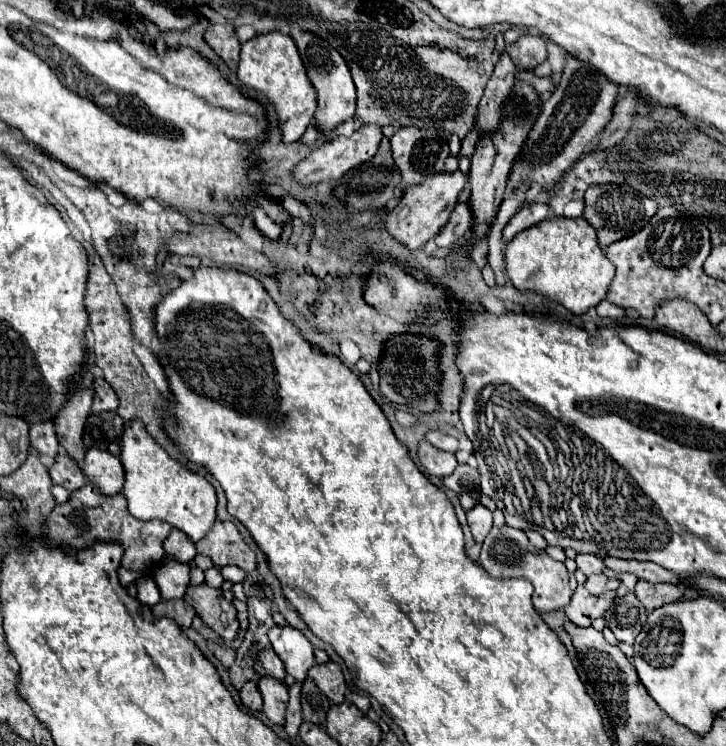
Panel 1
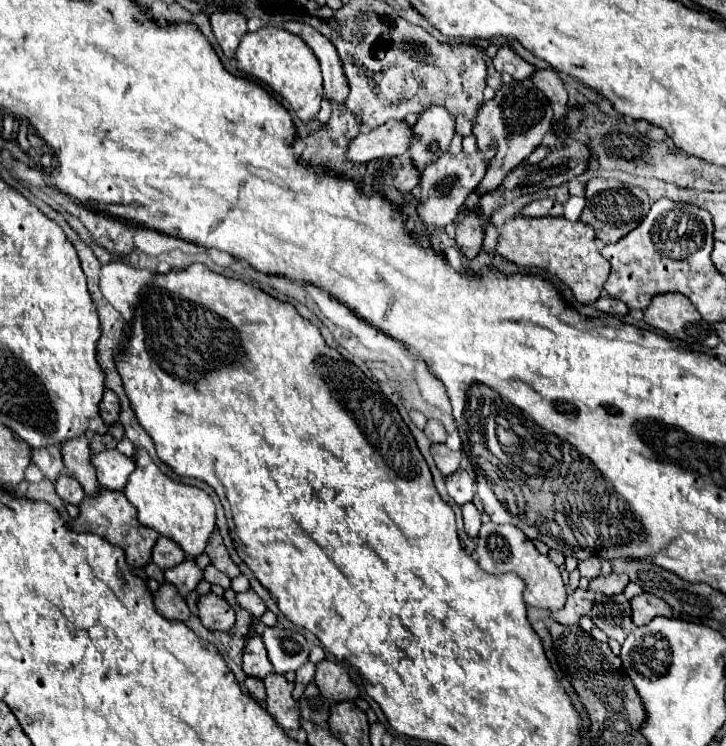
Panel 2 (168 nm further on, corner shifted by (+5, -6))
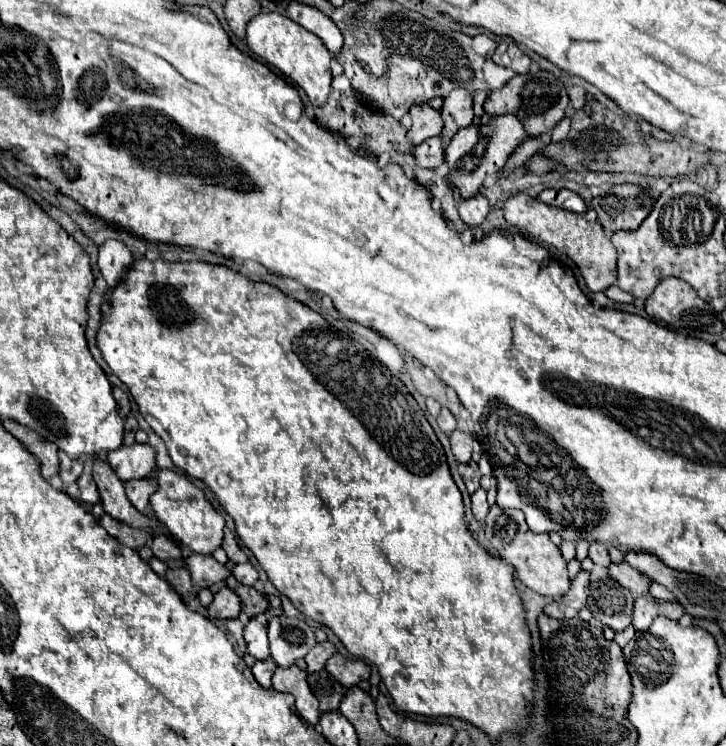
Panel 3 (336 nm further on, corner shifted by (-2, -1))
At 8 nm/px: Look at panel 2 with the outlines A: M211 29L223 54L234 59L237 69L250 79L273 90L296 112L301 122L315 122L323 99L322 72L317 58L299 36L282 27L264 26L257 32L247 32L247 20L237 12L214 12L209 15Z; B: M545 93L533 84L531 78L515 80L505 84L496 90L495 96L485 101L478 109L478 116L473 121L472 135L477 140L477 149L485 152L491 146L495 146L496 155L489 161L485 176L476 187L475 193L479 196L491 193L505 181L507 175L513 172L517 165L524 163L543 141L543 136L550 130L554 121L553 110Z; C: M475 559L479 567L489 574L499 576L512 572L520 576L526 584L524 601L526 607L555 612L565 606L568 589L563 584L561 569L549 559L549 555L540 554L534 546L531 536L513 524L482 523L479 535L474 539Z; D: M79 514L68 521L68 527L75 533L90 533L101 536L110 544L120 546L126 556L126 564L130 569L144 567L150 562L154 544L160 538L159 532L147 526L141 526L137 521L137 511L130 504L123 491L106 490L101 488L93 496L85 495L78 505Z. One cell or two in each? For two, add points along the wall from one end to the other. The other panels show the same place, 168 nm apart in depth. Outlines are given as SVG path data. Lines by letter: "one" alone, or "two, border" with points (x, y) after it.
A: two, border (247, 33), (240, 39), (236, 48), (235, 59)
B: one
C: one
D: one

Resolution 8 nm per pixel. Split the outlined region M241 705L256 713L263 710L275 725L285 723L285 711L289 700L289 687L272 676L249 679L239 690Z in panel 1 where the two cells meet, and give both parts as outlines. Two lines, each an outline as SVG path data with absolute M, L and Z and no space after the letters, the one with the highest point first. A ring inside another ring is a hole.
M272 676L259 677L257 683L262 693L264 713L272 724L283 725L289 700L288 685Z
M249 679L239 690L241 705L253 713L263 710L262 693L258 689L257 681L258 679Z

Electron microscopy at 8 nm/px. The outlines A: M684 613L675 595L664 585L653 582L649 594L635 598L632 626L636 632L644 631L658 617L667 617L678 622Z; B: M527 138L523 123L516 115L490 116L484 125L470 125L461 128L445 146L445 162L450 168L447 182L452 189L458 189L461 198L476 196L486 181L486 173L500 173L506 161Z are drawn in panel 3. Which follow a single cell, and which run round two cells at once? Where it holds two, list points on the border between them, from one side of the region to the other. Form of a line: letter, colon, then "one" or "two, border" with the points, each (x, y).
A: two, border (648, 594), (653, 595), (659, 600), (677, 602)
B: one

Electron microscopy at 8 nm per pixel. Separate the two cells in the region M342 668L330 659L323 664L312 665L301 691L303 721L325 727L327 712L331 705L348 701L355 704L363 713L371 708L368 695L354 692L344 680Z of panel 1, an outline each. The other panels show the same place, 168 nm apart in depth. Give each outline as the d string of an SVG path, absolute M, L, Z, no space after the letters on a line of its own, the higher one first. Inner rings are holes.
M331 659L323 664L314 663L308 669L307 677L318 685L318 689L331 700L333 705L342 704L345 701L352 702L363 713L367 713L371 708L369 696L363 692L351 690L344 680L341 666Z
M307 677L303 681L301 691L303 721L325 727L327 712L331 705L331 700L318 689L318 685L310 677Z

